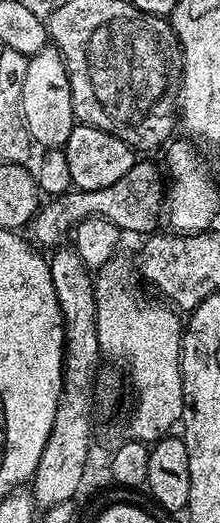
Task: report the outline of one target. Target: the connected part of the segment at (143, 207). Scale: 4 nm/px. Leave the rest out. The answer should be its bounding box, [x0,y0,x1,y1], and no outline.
[29,159,165,247]

